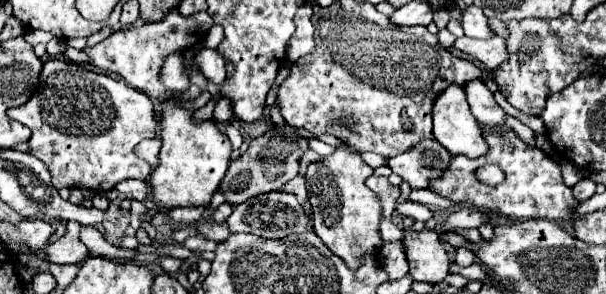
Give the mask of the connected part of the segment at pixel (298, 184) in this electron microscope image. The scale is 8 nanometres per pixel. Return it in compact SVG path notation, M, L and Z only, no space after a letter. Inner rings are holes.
M304 176L292 178L292 180L284 186L284 190L286 190L288 194L296 194L298 202L304 206L304 212L308 212L308 214L312 212L310 202L308 202L308 190L306 190L306 178L304 178Z

